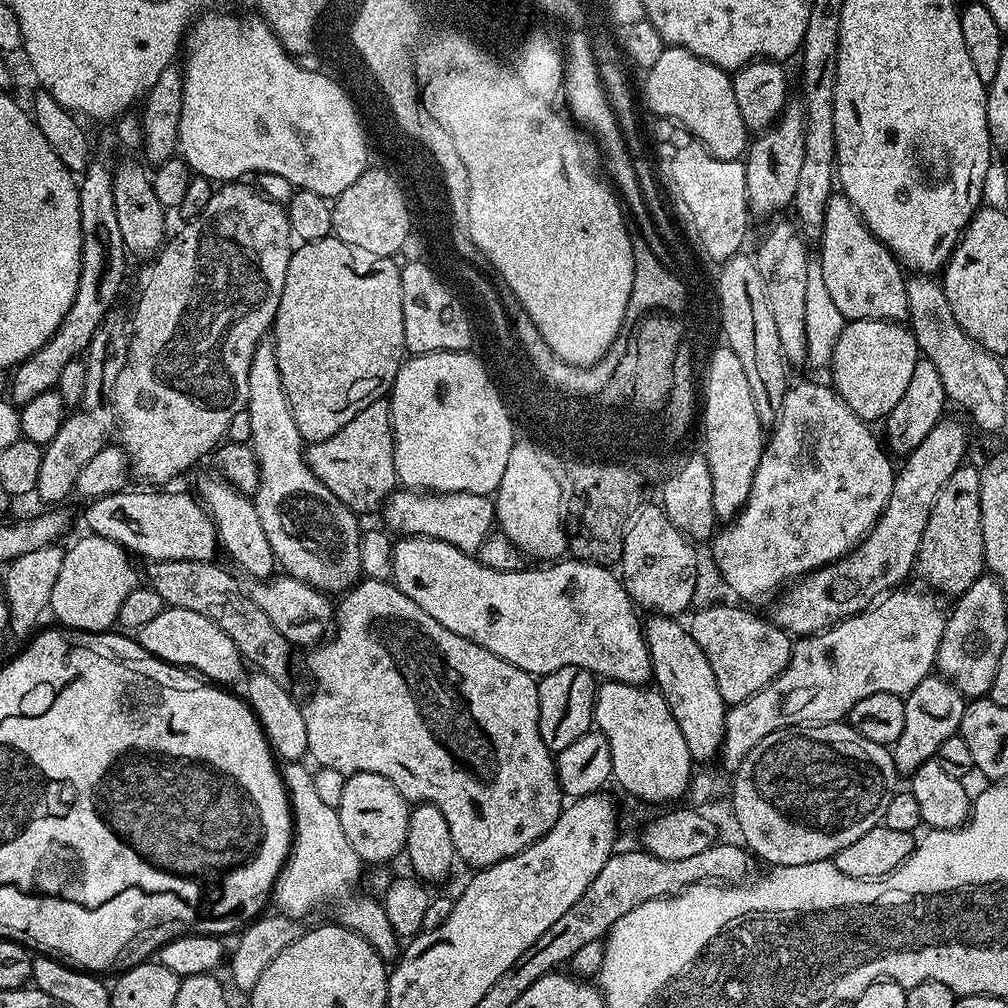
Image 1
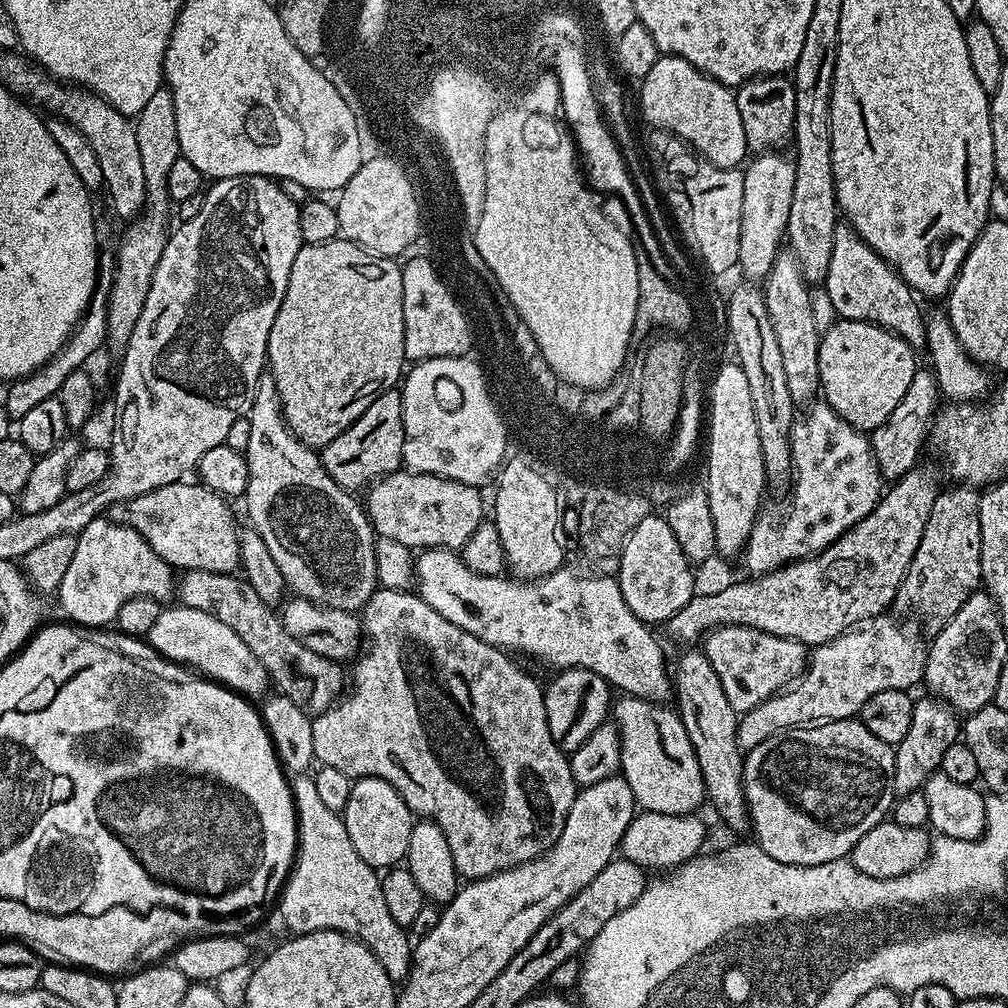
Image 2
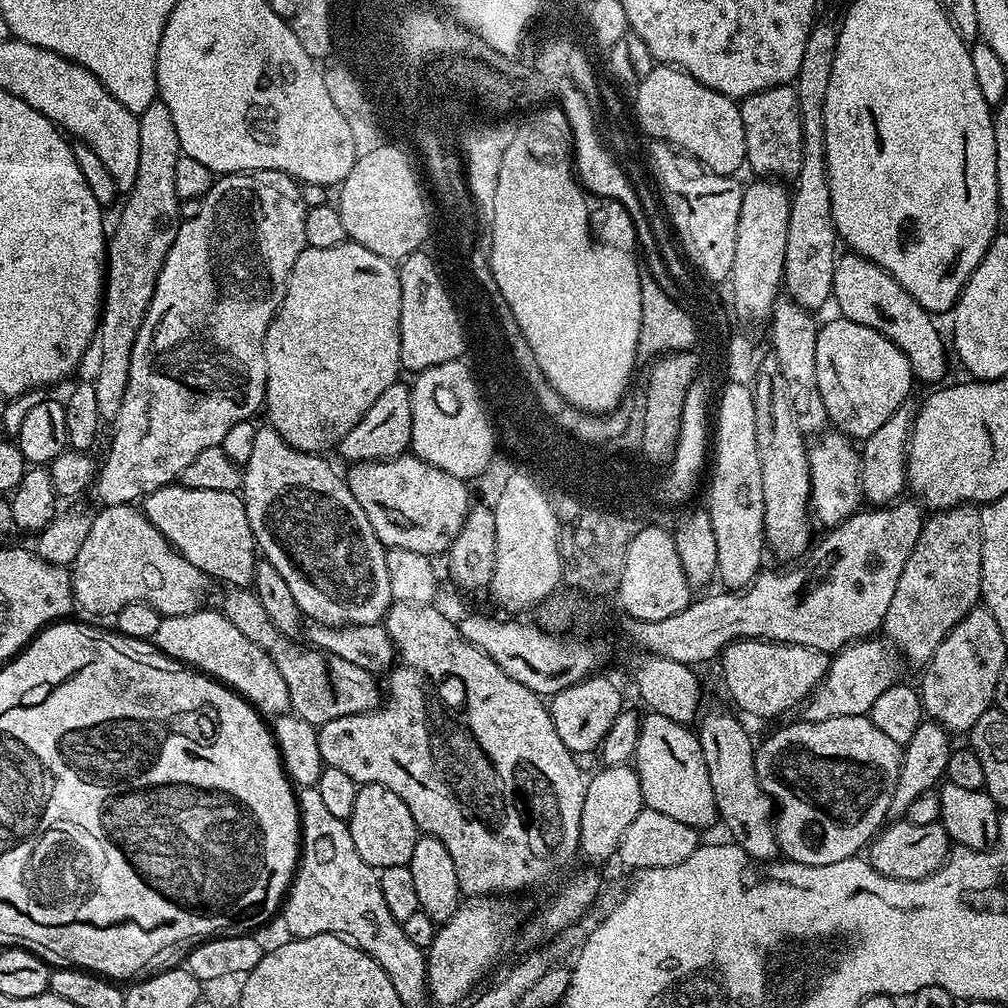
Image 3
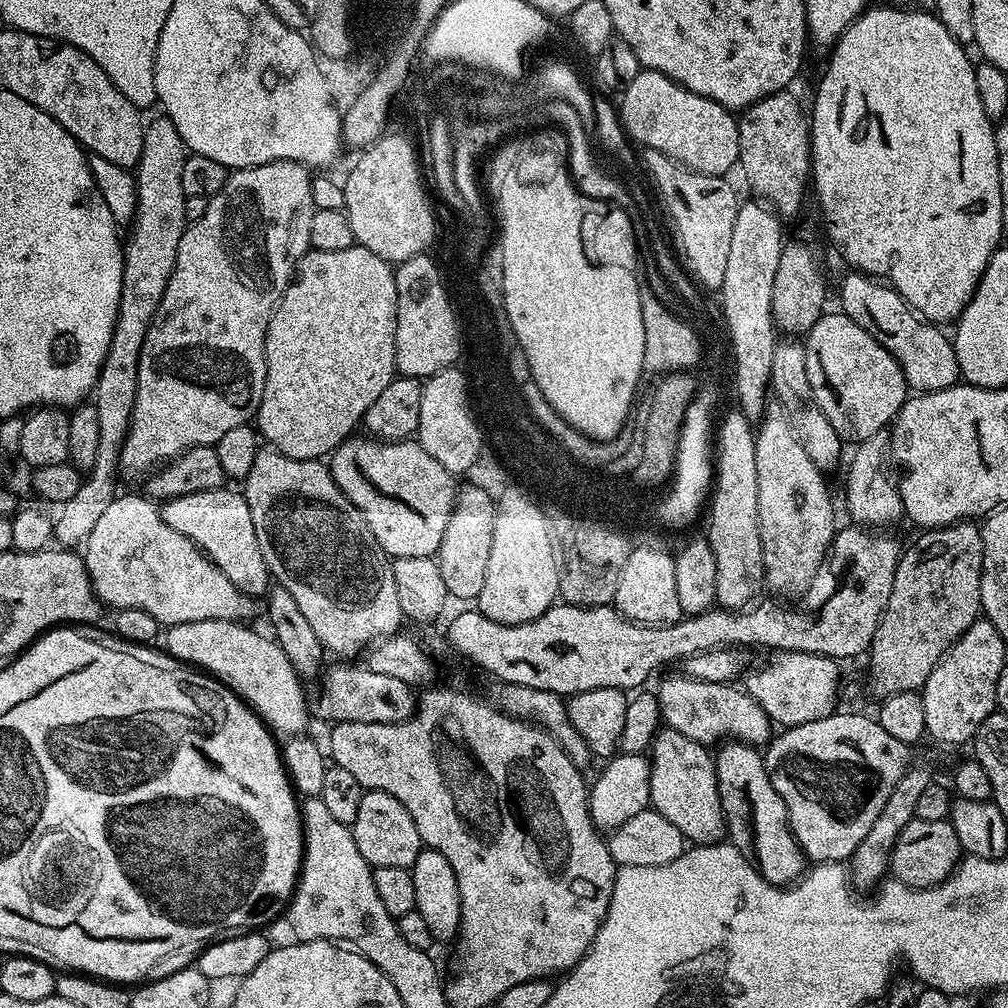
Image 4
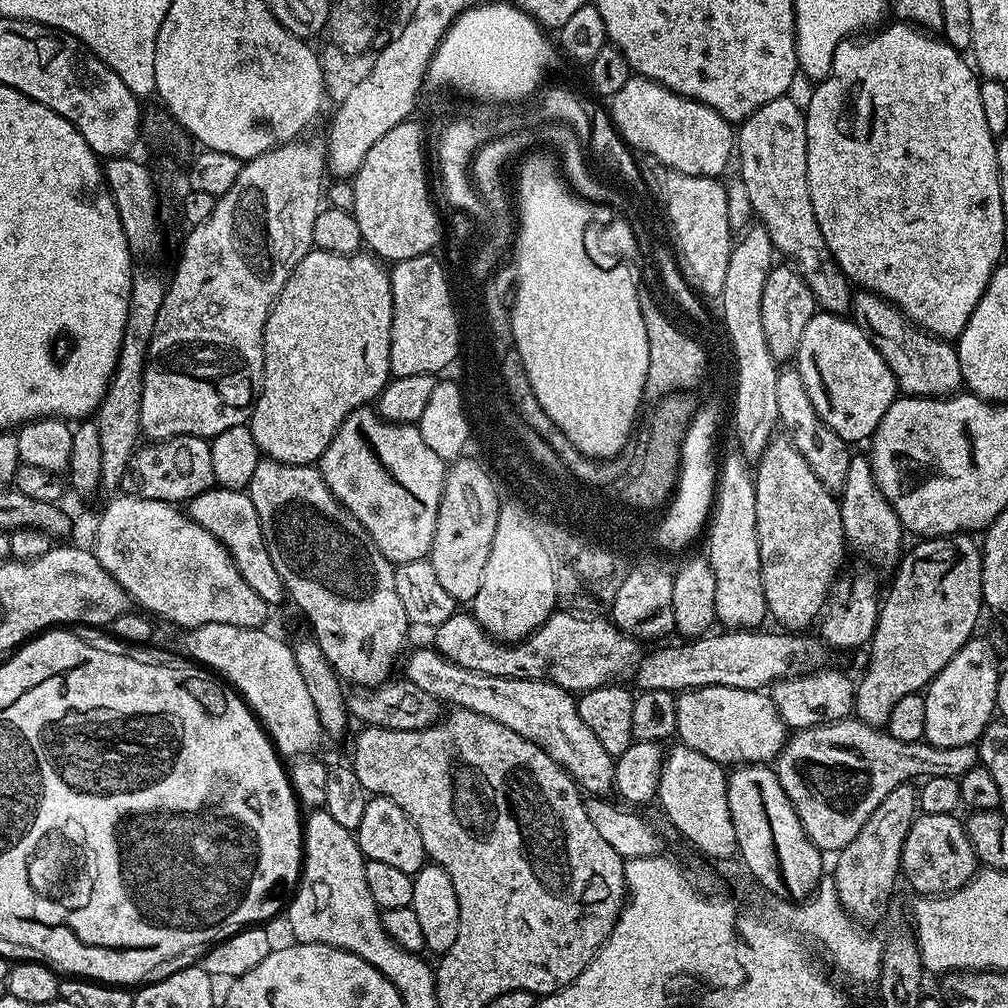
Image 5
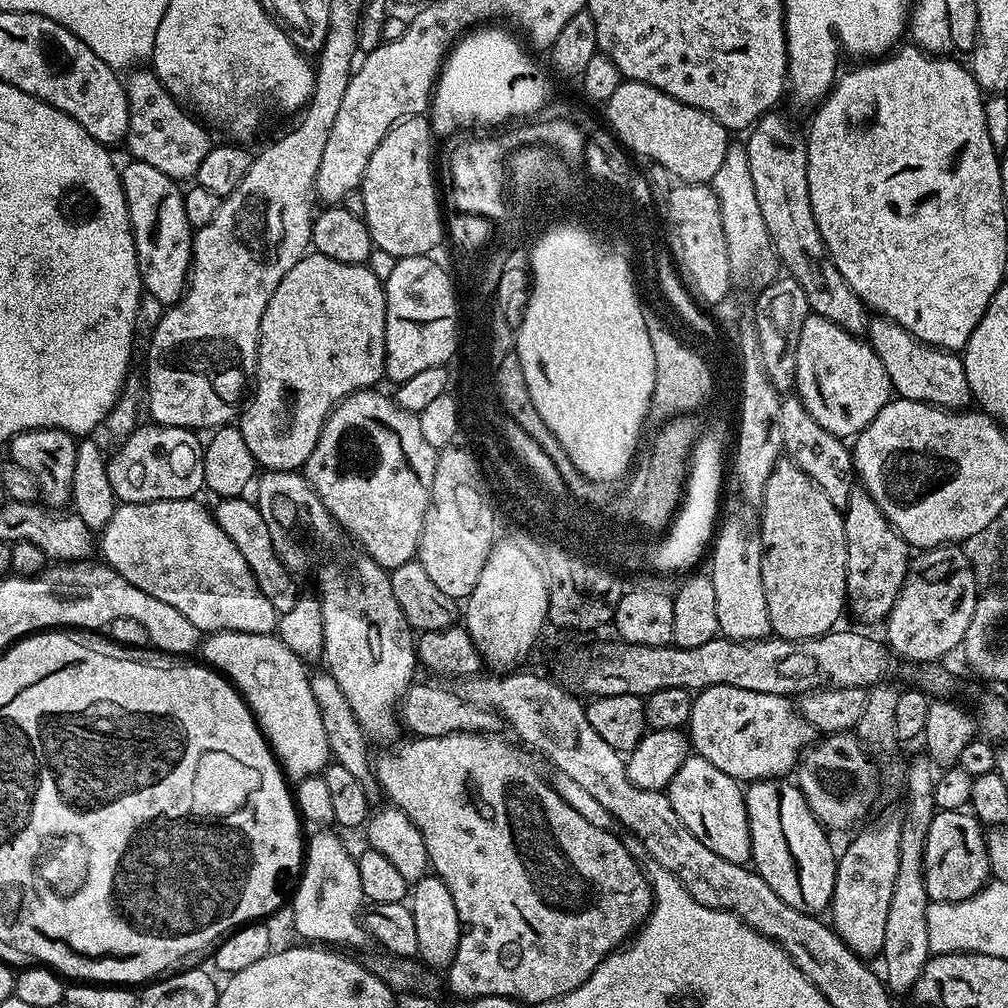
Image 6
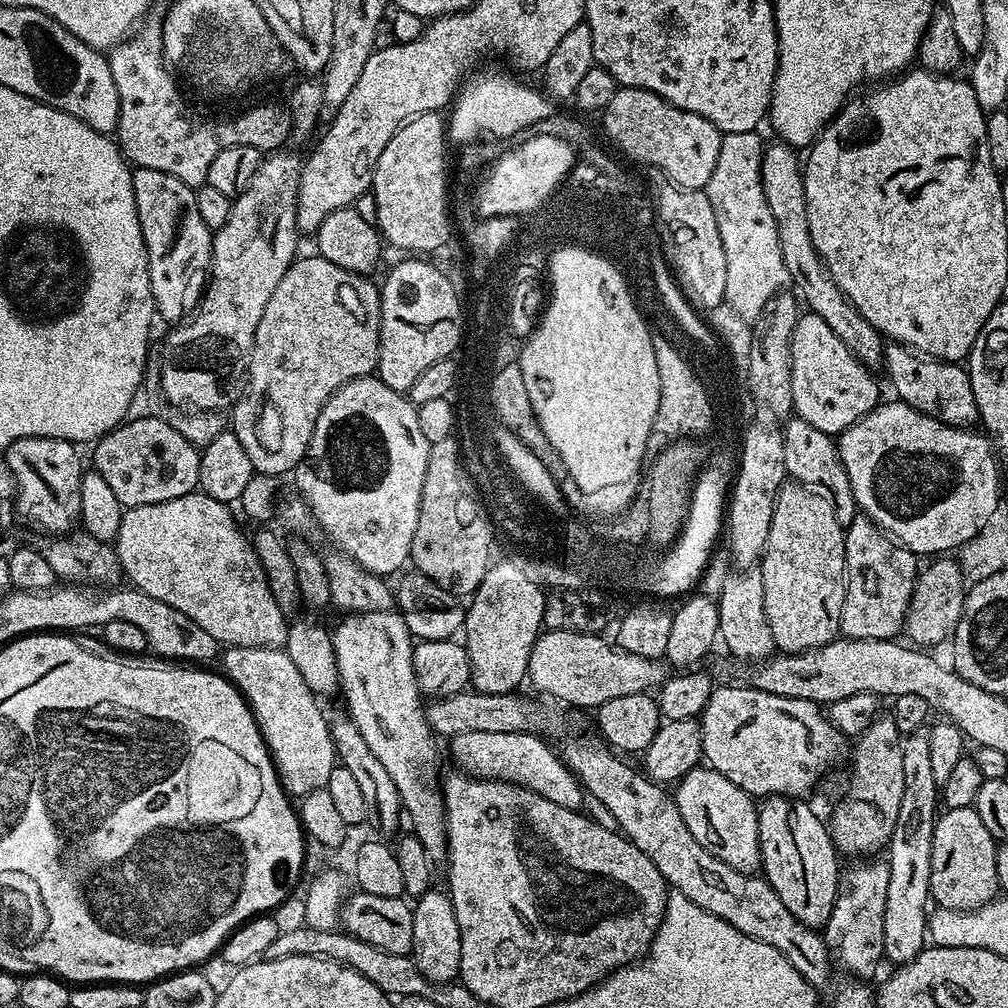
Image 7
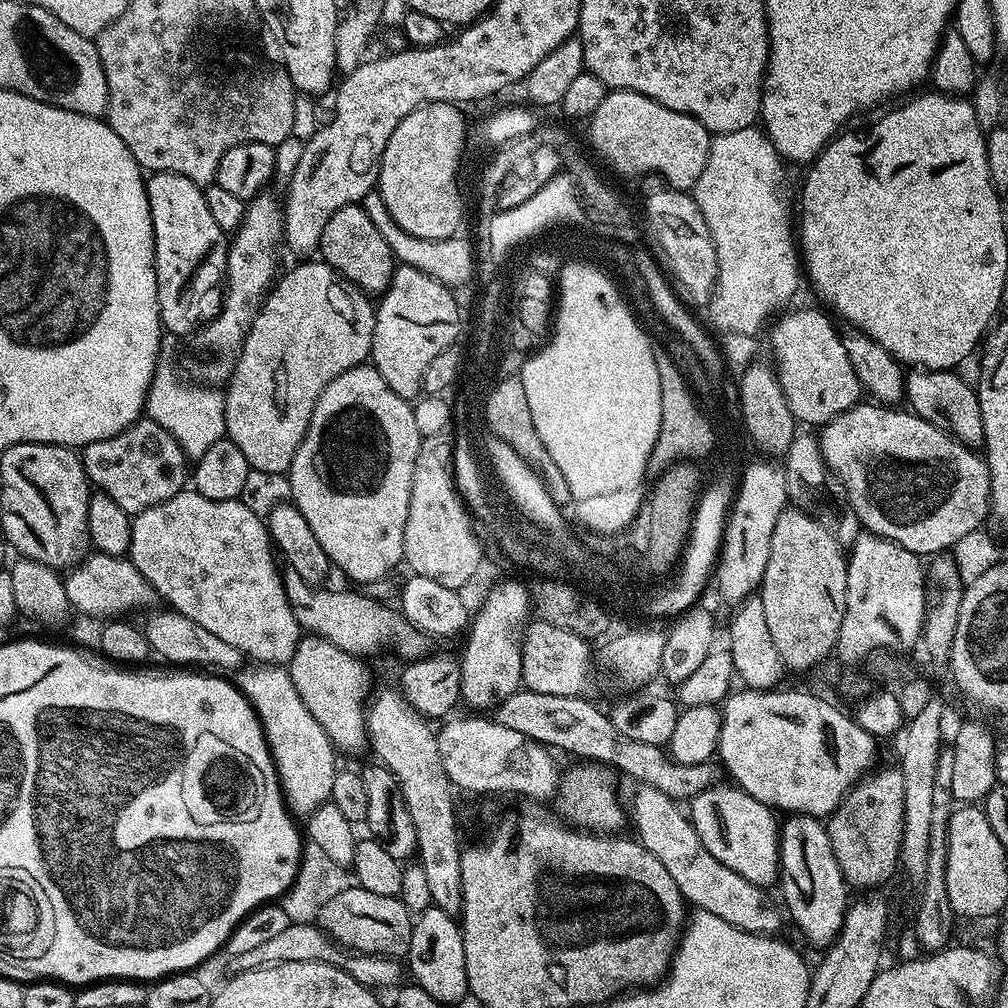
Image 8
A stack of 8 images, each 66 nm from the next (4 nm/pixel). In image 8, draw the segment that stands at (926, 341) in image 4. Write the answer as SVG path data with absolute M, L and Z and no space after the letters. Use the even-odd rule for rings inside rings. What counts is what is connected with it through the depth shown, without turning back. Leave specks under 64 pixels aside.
M926 368L912 370L904 377L904 395L911 411L926 422L938 426L938 430L948 432L955 440L960 440L967 448L983 449L982 410L976 397L976 388L968 385L960 377L961 373L946 368Z

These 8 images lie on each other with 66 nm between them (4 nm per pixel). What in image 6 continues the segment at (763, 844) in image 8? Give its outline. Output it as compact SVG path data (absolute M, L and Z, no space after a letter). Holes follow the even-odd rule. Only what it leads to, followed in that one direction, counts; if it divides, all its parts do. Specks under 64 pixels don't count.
M689 754L686 762L678 766L678 774L668 784L670 802L678 818L702 842L702 846L710 846L718 858L726 858L726 862L747 865L752 859L752 843L750 842L750 826L748 811L744 806L744 788L730 774L722 774L718 766L706 762L706 758Z

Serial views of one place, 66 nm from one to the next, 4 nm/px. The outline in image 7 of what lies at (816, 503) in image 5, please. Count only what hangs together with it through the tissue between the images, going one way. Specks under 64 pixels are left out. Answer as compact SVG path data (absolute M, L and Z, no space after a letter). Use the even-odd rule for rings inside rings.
M786 482L781 486L779 494L776 496L774 506L774 518L770 518L770 534L766 538L764 555L758 561L758 571L762 578L762 598L766 598L766 622L770 622L770 634L774 634L774 642L781 653L805 652L814 650L829 644L831 640L837 639L841 635L840 619L842 618L842 606L844 605L844 585L846 583L846 573L844 571L844 533L845 525L840 524L836 517L836 512L832 509L832 504L824 496L819 496L807 483Z

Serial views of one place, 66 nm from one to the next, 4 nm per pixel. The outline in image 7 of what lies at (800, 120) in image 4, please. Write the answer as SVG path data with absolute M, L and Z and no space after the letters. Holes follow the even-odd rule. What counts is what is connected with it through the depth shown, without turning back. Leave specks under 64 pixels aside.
M783 142L769 143L764 149L762 158L762 186L766 194L766 202L770 202L770 214L774 214L774 222L778 226L778 240L782 245L782 258L786 262L789 281L796 284L795 291L799 299L806 305L807 311L818 314L842 342L846 342L849 350L855 354L868 368L876 370L884 363L885 337L880 335L862 314L846 298L846 294L834 282L822 262L814 242L810 238L810 221L806 219L806 190L804 189L804 173L802 160L797 149Z

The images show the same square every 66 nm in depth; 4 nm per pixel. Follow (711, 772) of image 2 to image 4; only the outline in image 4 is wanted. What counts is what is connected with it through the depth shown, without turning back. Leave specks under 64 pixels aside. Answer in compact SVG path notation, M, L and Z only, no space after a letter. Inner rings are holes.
M724 742L715 749L718 794L724 811L727 839L754 861L770 884L791 886L804 875L806 857L788 824L786 802L774 790L759 747L739 742Z

